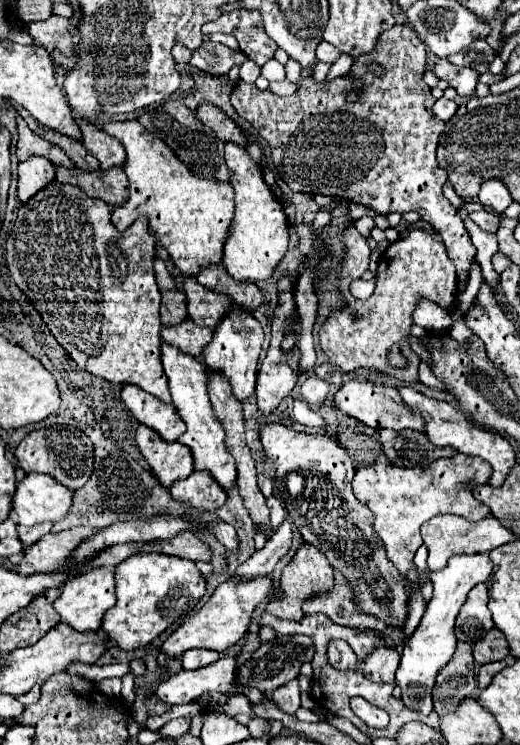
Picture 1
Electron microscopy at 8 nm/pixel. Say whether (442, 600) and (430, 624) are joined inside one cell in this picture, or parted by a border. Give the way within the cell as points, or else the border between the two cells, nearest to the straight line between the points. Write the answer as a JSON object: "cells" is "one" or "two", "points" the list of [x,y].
{"cells":"one","points":[[437,612]]}

